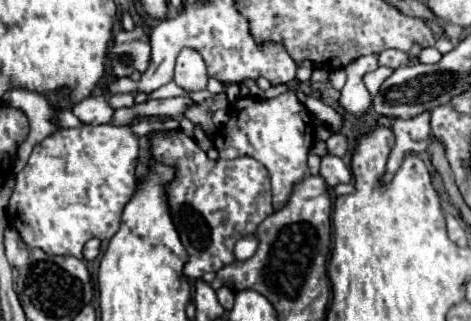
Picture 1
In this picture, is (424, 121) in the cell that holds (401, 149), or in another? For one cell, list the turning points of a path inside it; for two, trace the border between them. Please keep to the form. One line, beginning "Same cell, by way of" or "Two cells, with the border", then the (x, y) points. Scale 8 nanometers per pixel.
Same cell, by way of (404, 126)

